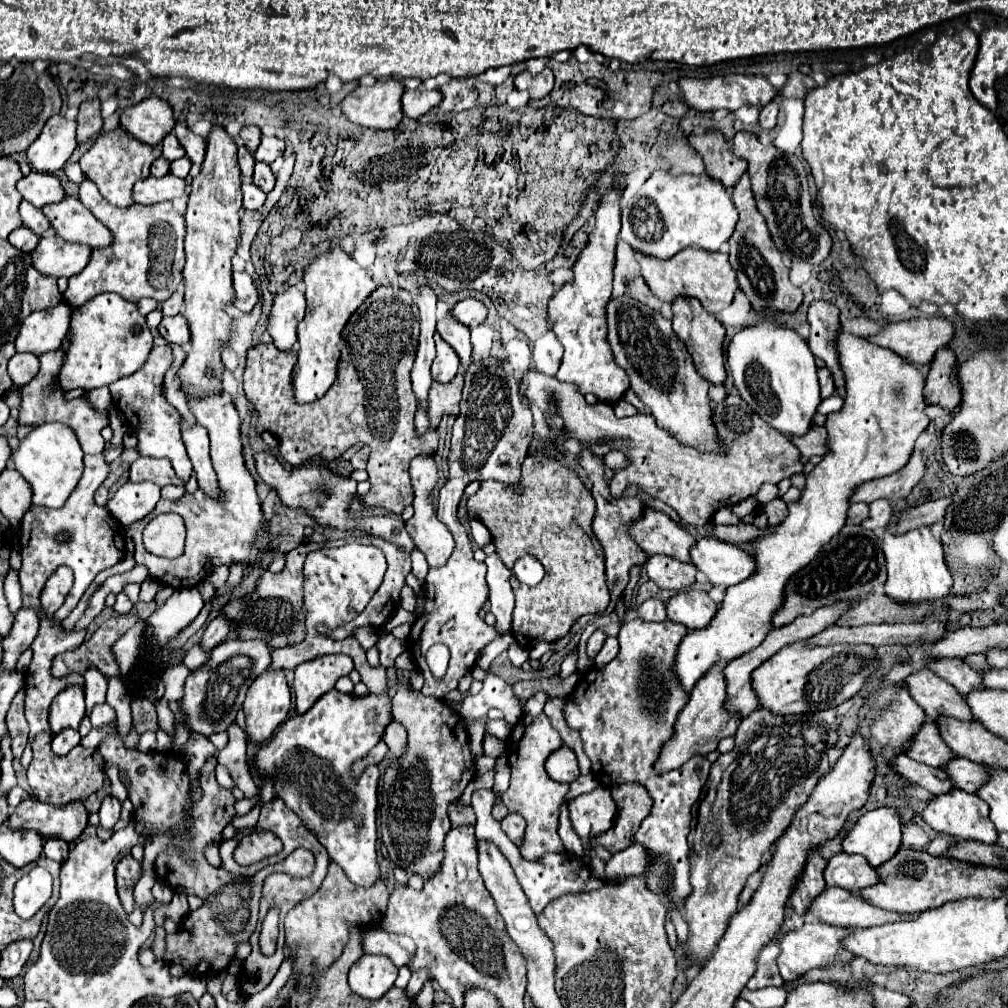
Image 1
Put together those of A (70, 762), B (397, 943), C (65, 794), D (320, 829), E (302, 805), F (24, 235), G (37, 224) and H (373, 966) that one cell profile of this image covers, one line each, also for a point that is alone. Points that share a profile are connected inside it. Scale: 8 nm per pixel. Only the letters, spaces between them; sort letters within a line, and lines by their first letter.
A C
B
D E
F
G
H

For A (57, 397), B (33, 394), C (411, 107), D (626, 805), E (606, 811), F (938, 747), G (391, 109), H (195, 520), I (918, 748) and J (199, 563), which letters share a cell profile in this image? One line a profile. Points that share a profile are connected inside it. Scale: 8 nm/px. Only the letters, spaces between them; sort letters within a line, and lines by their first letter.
A B
C
D
E
F I
G
H J

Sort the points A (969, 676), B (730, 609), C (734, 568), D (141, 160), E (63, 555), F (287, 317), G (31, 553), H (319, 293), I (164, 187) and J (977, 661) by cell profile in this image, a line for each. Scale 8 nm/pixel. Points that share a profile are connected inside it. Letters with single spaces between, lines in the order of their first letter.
A
B
C
D
E G
F
H
I
J

